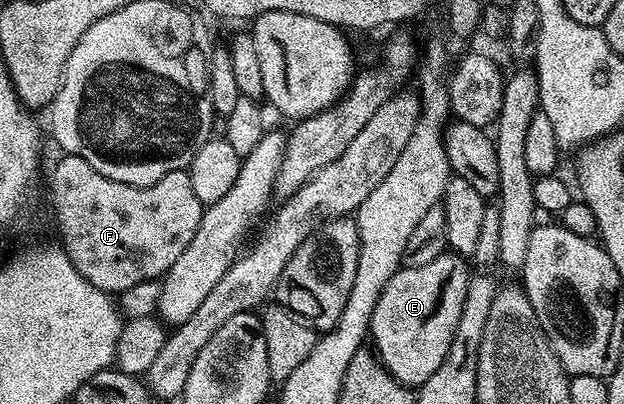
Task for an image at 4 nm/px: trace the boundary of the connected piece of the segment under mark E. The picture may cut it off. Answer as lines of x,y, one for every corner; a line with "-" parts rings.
447,250
439,258
435,258
435,262
427,262
427,266
403,266
393,275
391,282
383,286
383,292
379,294
379,300
375,302
375,310
371,314
367,336
381,365
400,384
420,386
427,382
427,378
431,378
431,374
435,374
435,370
439,370
443,358
447,358
451,338
455,338
455,326
459,326
459,314
463,314
463,298
467,294
470,271
470,265
462,257

